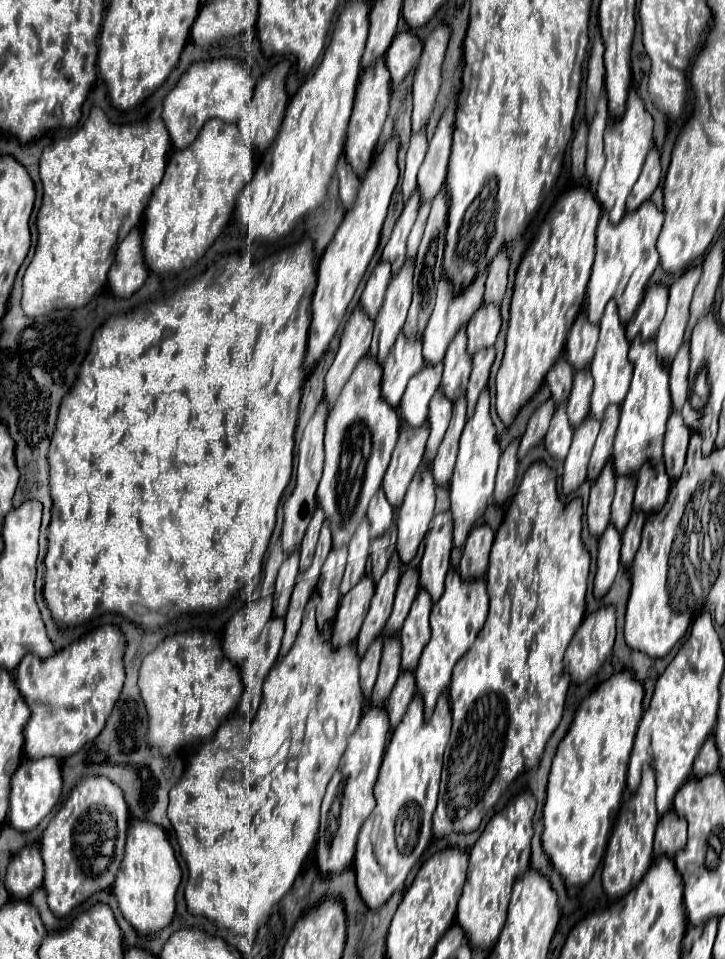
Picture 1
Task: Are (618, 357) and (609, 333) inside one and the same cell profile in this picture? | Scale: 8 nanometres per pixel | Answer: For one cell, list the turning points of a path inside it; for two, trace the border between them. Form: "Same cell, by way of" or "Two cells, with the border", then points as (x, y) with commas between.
Same cell, by way of (614, 345)

